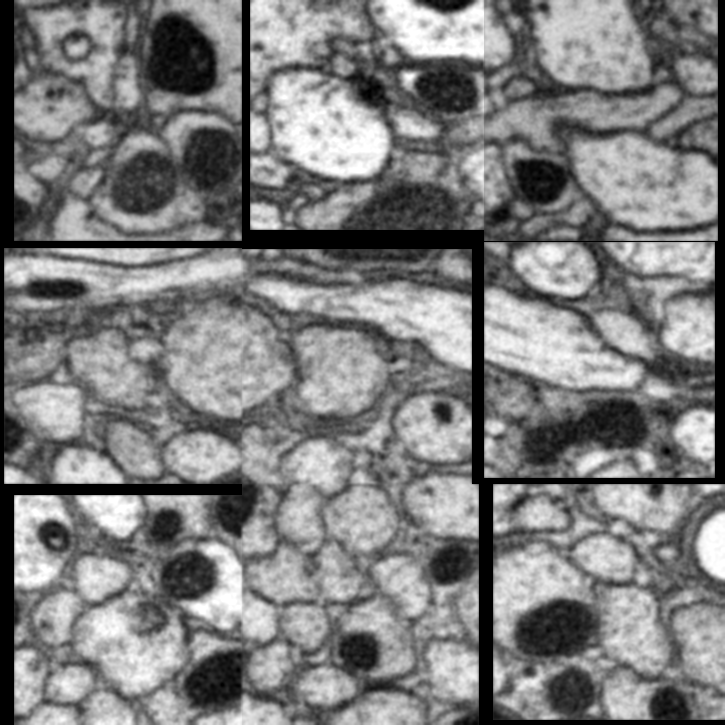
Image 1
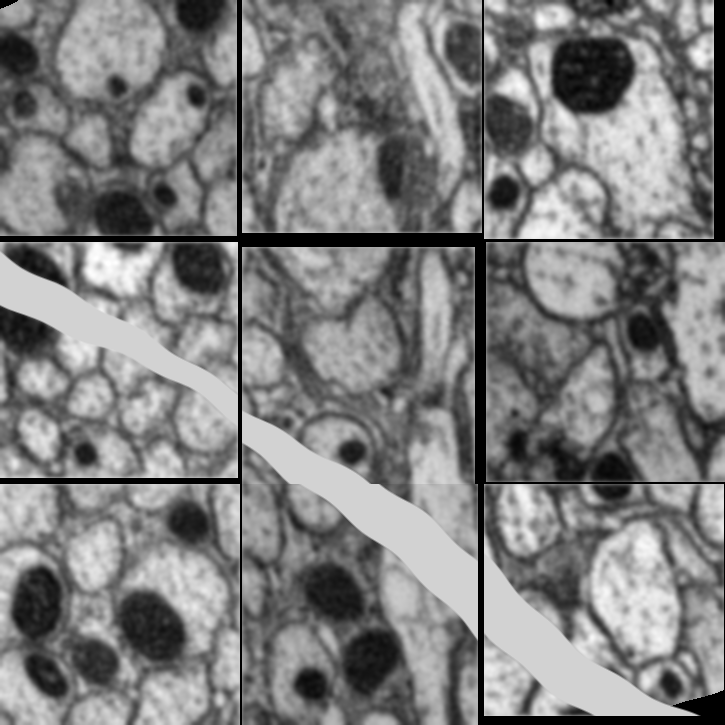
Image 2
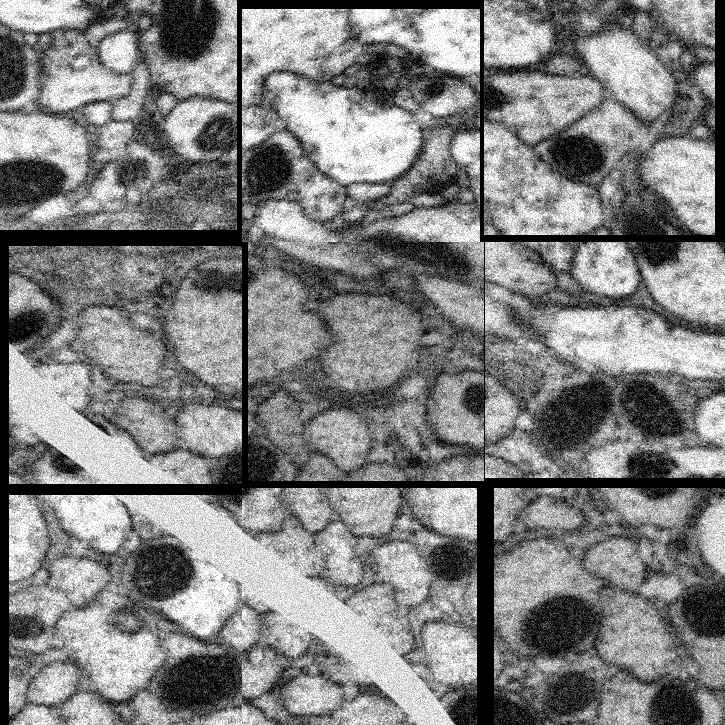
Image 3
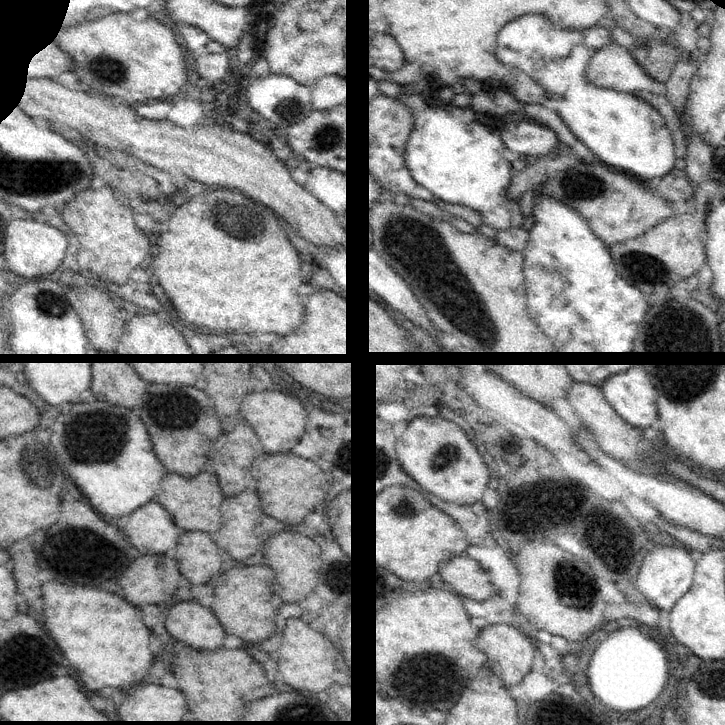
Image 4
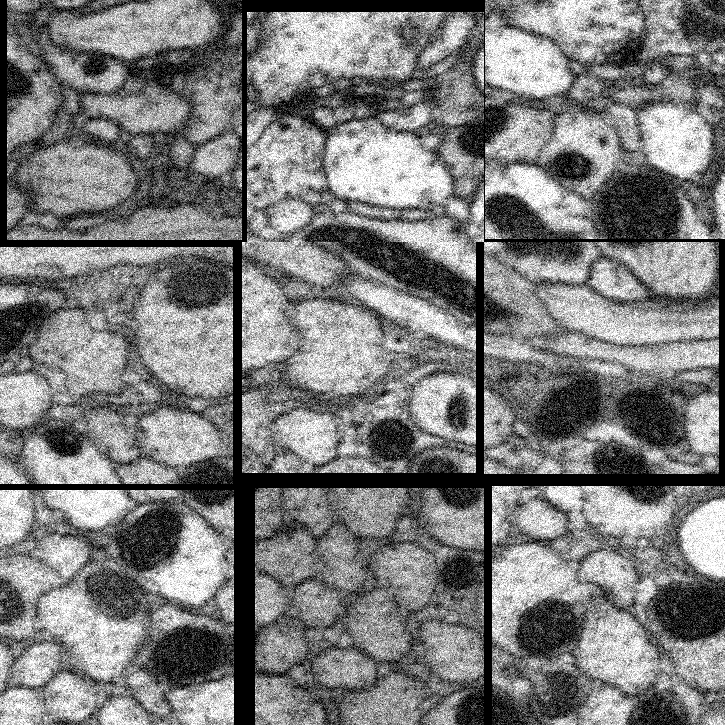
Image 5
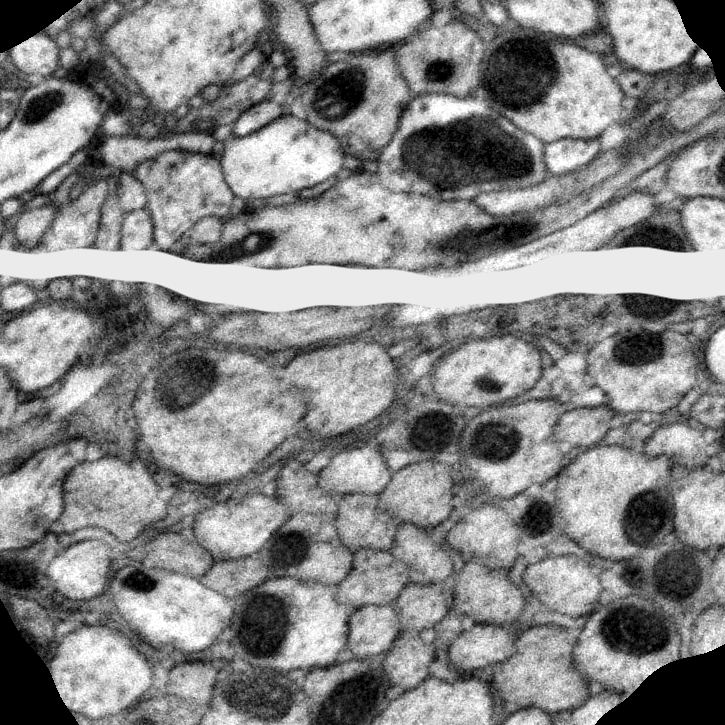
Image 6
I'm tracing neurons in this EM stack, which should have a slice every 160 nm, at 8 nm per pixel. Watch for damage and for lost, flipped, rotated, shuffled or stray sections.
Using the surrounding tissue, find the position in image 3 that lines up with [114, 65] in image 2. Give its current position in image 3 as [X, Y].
[17, 537]

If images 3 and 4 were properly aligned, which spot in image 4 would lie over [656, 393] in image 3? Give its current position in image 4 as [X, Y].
[616, 523]

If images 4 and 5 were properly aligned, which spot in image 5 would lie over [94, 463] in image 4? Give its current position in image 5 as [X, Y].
[164, 570]

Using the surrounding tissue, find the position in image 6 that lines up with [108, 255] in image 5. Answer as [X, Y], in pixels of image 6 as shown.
[93, 399]

